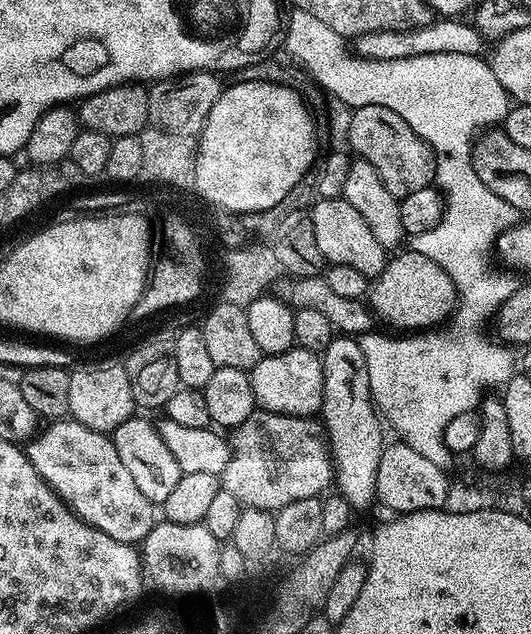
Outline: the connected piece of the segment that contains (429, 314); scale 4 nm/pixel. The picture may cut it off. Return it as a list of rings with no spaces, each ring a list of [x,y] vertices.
[[[411,250],[389,259],[380,277],[371,285],[371,296],[373,313],[396,328],[406,328],[402,330],[435,329],[435,324],[442,323],[455,310],[456,304],[458,308],[458,289],[450,274],[446,274],[438,262],[430,262],[430,258]]]

